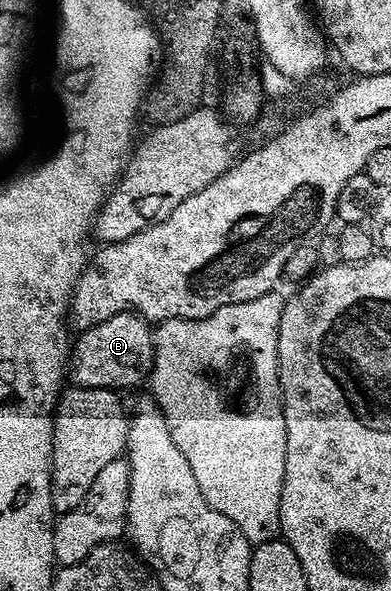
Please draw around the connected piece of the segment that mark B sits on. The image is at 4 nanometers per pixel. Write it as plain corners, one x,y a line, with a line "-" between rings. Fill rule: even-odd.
137,314
111,316
111,320
76,335
71,350
72,385
125,392
128,386
137,386
152,375
156,347
154,327
146,319

